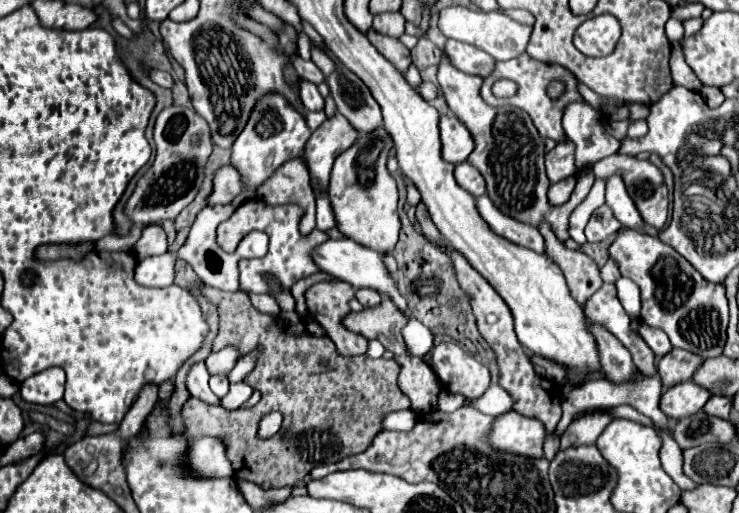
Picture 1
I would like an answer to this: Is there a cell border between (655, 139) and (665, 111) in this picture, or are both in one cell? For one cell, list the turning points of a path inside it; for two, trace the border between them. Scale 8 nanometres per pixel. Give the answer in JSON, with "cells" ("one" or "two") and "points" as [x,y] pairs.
{"cells":"one","points":[[654,137]]}

